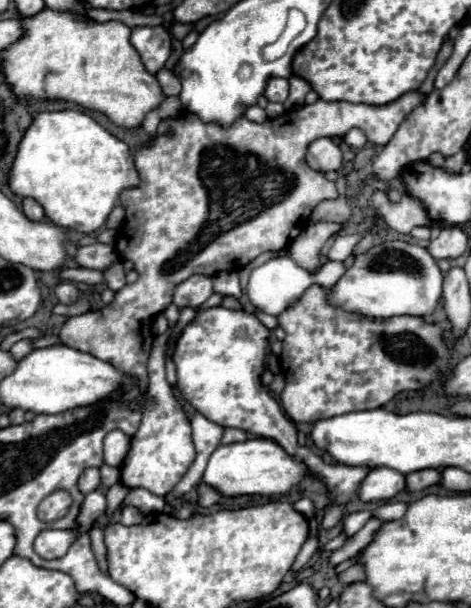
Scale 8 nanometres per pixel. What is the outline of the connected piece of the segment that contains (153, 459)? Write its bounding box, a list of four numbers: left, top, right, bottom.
[120,333,194,497]

